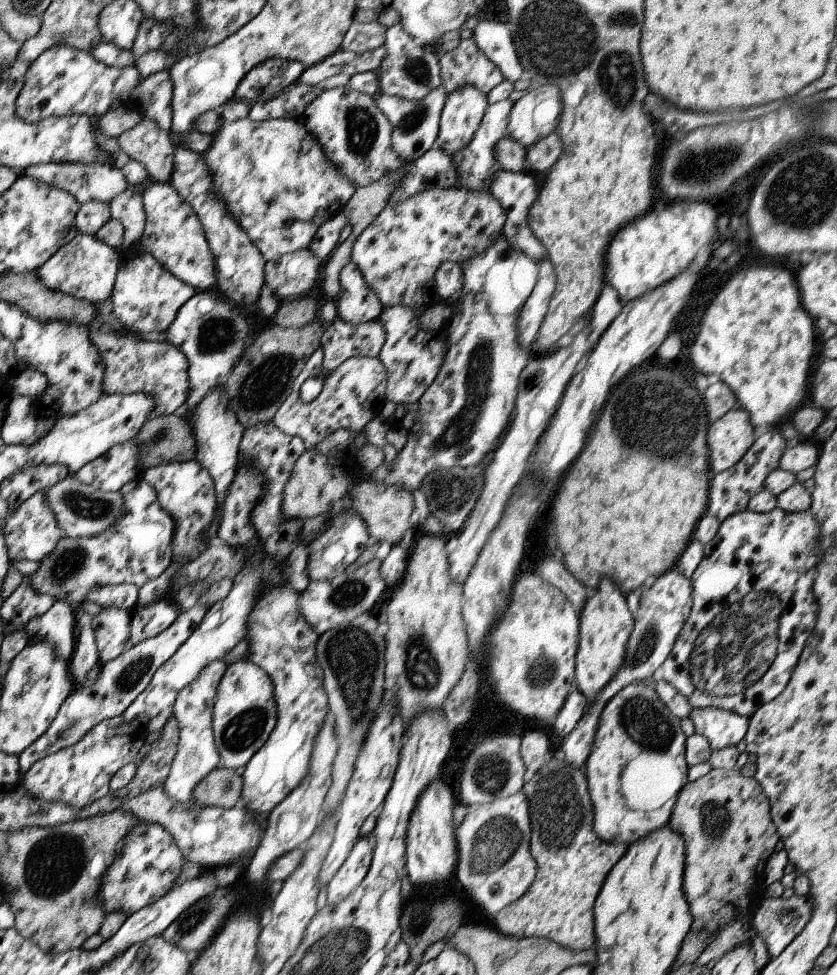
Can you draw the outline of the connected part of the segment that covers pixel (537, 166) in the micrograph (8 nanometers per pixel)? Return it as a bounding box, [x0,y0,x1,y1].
[525,130,562,172]

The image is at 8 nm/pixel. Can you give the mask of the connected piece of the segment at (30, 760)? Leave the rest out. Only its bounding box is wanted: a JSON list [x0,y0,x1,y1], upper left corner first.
[19,605,210,777]

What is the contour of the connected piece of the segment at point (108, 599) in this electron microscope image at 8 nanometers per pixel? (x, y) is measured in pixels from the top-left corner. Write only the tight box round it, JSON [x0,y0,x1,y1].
[87,583,139,612]

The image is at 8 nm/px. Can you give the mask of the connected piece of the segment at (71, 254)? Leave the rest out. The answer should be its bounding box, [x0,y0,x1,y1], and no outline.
[35,233,120,303]

